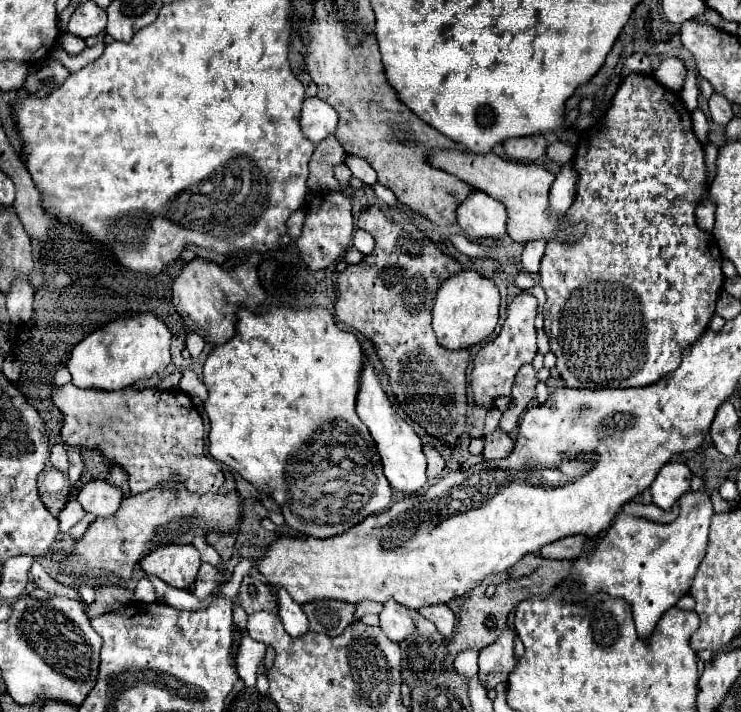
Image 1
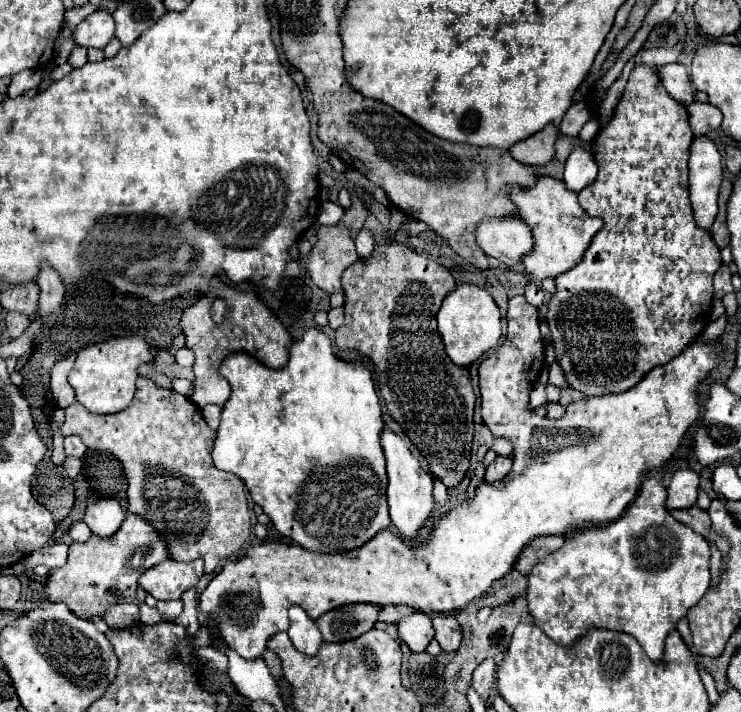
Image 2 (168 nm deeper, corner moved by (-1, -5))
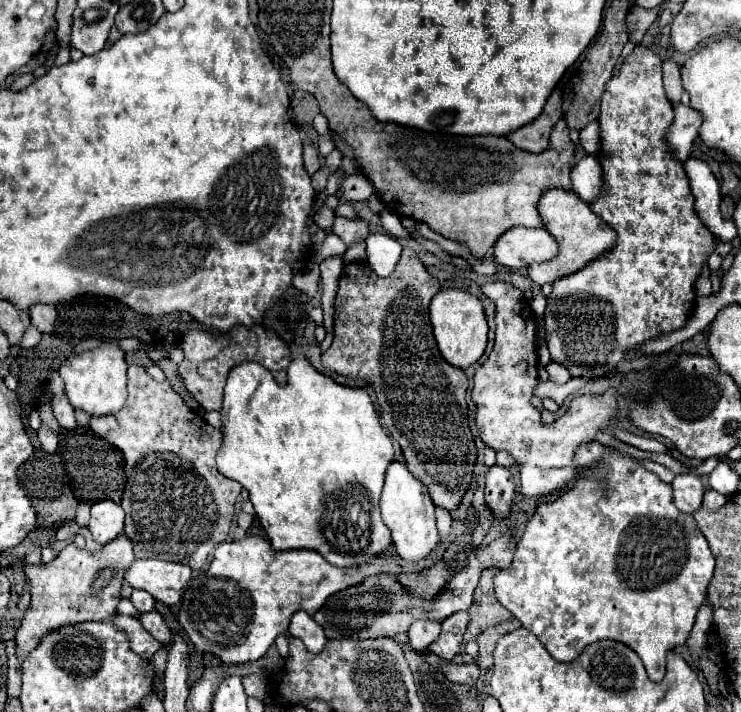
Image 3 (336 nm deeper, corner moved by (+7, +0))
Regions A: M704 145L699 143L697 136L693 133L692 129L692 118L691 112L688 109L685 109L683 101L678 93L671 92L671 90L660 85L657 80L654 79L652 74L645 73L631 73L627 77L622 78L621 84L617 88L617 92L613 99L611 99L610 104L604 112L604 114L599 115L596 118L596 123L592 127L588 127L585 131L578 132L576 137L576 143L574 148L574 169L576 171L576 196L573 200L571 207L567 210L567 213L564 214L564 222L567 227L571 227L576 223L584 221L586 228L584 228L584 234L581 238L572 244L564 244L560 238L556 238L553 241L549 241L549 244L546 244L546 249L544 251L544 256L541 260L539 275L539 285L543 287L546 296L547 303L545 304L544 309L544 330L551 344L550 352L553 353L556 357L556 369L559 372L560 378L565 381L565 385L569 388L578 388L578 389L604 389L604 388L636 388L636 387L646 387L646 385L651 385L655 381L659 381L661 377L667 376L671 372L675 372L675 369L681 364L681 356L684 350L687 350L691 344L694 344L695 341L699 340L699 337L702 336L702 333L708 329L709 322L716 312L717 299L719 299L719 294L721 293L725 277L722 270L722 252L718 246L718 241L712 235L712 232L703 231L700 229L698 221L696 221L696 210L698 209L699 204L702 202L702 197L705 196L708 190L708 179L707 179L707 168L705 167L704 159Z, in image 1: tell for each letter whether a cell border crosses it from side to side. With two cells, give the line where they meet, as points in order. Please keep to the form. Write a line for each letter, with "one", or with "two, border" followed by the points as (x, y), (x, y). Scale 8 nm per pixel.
A: one

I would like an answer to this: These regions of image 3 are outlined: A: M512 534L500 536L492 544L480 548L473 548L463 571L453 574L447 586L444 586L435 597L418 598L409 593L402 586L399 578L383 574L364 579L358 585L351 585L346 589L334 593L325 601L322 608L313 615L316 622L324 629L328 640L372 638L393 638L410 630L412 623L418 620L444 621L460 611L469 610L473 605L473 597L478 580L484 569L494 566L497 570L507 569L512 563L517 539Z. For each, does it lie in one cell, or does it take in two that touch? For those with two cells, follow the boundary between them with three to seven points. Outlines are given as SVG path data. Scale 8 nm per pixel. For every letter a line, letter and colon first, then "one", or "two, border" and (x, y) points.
A: one

